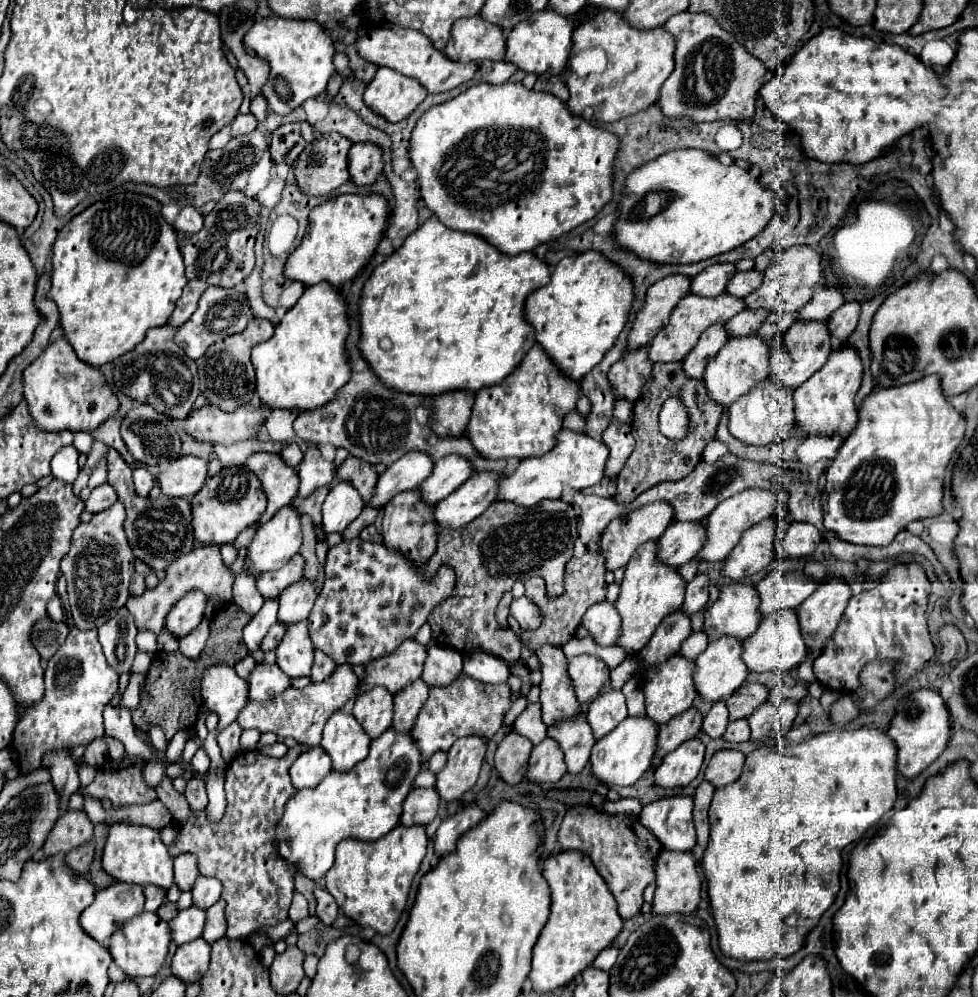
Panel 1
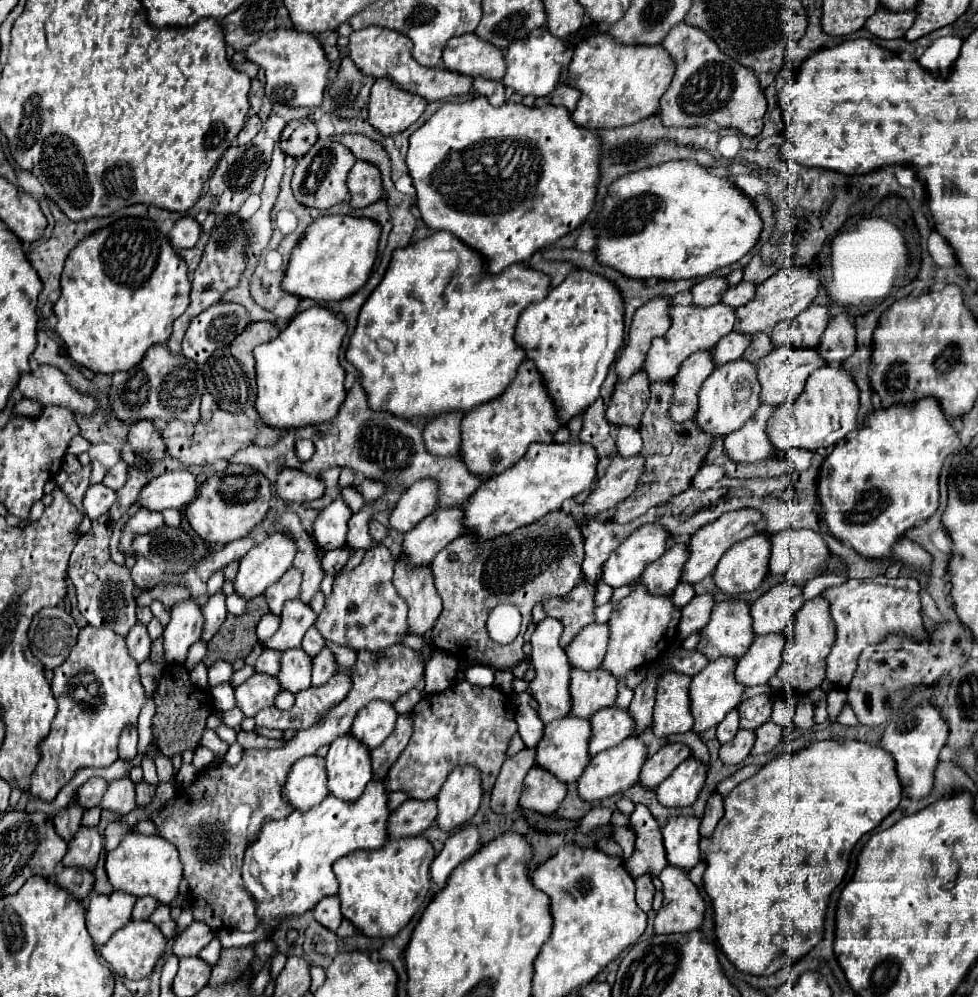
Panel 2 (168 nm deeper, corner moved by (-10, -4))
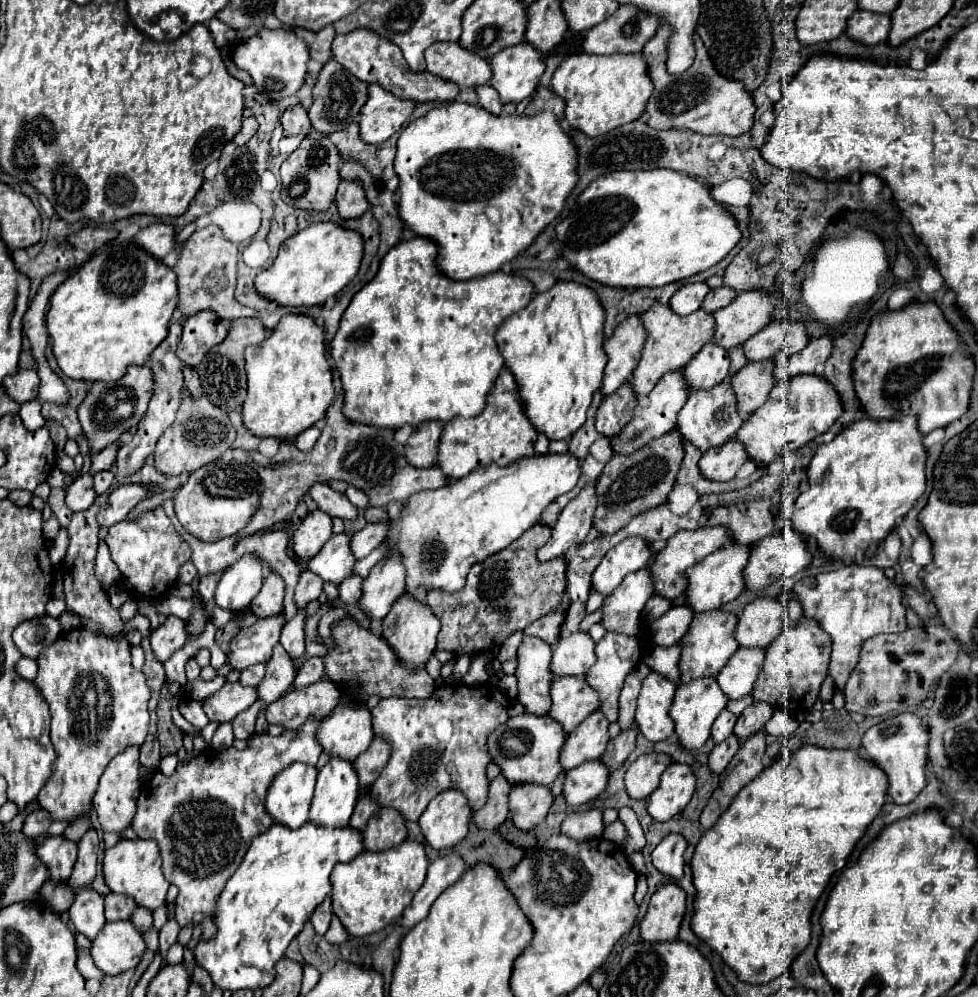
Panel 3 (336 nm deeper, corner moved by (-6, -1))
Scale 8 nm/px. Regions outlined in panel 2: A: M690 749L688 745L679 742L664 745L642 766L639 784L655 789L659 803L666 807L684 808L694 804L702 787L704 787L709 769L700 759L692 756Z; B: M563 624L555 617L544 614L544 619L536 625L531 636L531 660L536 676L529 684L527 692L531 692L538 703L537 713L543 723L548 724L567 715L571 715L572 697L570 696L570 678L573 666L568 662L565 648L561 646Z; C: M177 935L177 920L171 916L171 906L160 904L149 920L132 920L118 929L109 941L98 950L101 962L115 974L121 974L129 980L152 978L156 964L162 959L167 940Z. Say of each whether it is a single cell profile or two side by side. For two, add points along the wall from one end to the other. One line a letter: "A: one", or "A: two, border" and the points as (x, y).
A: two, border (691, 756), (683, 760), (654, 788)
B: one
C: two, border (148, 920), (159, 928), (166, 940)

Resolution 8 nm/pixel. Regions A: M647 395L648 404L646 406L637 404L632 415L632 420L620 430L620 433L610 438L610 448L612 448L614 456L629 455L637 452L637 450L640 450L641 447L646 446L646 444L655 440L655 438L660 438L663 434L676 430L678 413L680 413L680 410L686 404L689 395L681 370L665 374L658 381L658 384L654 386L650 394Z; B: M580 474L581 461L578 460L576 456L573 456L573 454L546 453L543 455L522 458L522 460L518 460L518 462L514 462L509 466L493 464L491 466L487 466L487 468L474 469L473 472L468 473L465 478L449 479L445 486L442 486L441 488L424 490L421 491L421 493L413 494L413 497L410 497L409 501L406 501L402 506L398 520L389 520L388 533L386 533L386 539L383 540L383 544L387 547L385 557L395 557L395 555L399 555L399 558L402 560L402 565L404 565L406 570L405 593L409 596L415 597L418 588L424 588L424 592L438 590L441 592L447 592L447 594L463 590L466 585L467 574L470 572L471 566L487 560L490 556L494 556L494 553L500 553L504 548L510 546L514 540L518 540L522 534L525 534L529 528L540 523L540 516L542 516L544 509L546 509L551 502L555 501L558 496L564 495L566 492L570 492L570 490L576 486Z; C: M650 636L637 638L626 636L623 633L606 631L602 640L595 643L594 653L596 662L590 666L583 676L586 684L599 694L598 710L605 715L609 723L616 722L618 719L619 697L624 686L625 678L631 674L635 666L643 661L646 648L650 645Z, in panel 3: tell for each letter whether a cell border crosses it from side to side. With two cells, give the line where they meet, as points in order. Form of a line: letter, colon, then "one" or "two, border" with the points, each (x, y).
A: one
B: one
C: one

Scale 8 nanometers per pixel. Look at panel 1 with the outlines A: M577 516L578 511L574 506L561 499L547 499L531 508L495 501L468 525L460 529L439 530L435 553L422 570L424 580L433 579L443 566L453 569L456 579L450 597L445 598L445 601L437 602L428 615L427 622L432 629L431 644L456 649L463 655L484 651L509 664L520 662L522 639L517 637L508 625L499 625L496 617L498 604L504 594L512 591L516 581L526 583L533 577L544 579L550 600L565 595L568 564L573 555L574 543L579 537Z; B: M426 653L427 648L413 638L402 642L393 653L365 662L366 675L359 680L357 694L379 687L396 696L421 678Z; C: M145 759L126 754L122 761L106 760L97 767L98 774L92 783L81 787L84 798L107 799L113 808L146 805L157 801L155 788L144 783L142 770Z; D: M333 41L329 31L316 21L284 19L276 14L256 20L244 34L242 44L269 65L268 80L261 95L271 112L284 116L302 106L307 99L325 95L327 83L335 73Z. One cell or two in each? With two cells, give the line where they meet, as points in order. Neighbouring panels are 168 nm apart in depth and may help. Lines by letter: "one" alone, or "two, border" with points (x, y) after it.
A: one
B: one
C: one
D: one

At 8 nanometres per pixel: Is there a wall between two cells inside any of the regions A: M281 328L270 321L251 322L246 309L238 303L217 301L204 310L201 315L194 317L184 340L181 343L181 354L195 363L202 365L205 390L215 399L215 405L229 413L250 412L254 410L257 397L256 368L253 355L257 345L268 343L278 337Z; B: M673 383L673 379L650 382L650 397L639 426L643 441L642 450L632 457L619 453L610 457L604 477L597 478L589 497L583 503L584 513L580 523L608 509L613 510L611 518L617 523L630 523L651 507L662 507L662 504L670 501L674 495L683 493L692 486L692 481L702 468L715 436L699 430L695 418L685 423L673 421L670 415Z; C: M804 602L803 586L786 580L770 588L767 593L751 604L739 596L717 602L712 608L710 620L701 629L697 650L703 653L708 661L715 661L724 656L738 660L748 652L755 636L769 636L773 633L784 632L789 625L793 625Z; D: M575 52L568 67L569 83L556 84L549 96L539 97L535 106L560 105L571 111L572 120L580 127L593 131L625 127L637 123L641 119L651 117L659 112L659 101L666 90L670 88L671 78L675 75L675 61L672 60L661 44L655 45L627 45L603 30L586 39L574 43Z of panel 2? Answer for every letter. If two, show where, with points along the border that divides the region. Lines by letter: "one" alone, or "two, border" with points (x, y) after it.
A: two, border (250, 321), (227, 345), (211, 355), (202, 365)
B: two, border (639, 451), (644, 458), (644, 468), (641, 475), (629, 495), (612, 509)
C: two, border (751, 604), (750, 619), (755, 635)
D: two, border (568, 84), (580, 93), (577, 103), (571, 112)

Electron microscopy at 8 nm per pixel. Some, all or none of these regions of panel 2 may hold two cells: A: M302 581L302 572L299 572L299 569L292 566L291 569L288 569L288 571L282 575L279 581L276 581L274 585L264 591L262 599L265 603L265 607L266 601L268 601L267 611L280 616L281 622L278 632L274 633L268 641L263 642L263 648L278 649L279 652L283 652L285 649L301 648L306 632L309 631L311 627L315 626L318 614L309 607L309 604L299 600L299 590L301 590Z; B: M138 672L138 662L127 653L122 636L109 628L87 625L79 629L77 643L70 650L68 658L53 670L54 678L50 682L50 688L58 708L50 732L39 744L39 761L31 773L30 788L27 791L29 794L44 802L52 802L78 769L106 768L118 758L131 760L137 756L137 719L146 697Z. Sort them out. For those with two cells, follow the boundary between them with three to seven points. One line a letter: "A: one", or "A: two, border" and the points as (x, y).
A: two, border (298, 598), (290, 598), (282, 606), (280, 615)
B: two, border (136, 724), (128, 723), (119, 733), (116, 748), (119, 757)

